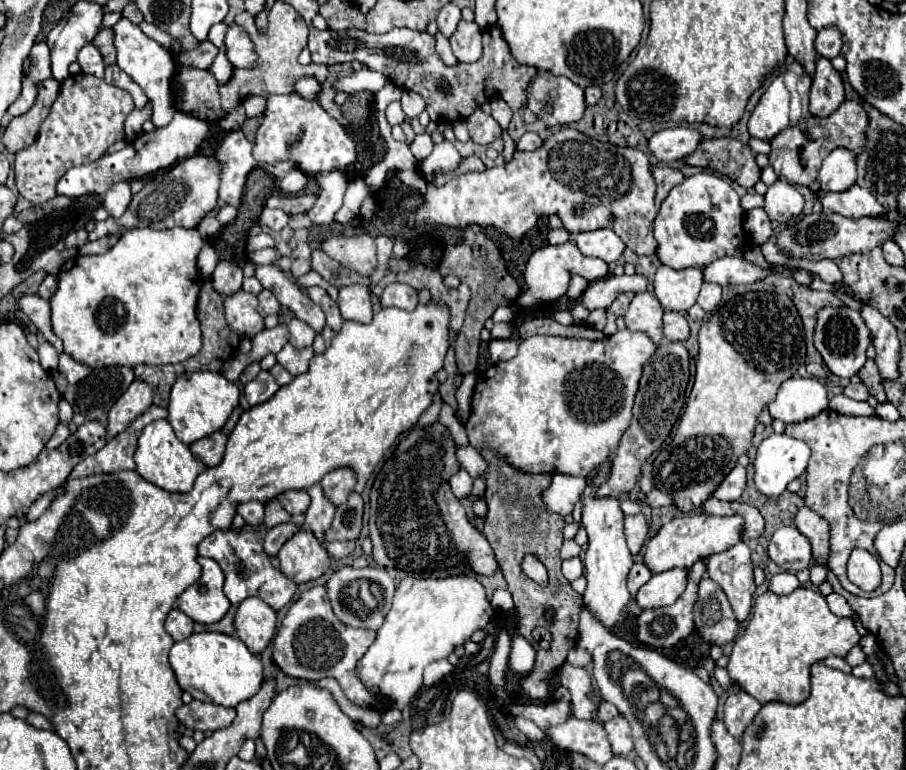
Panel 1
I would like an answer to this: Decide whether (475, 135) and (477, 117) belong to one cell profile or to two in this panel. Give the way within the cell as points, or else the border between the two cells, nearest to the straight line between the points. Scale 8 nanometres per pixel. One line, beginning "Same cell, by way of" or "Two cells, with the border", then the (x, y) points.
Same cell, by way of (476, 127)

